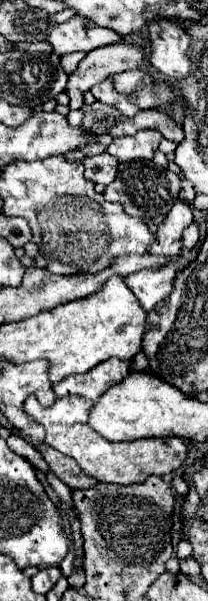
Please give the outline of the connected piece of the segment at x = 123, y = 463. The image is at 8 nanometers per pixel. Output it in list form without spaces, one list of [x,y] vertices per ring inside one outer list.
[[[30,395],[24,403],[24,411],[36,419],[42,427],[46,427],[46,443],[60,453],[76,459],[76,463],[90,475],[102,483],[118,483],[132,485],[144,483],[150,475],[166,477],[182,467],[188,455],[188,447],[180,437],[162,437],[162,439],[136,439],[136,441],[120,441],[112,443],[100,437],[88,425],[90,401],[84,397],[62,397],[52,407],[42,407],[34,395]]]

